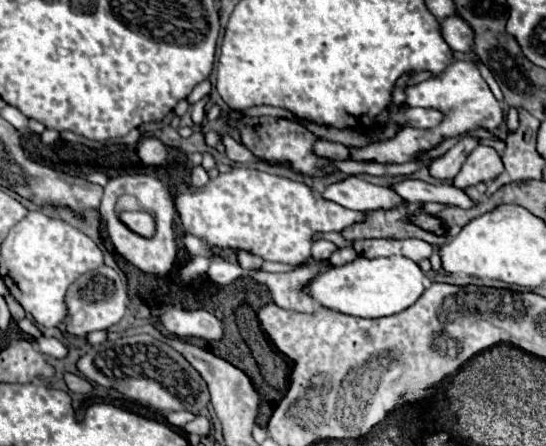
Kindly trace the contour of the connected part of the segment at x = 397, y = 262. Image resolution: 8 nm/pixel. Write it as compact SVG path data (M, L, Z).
M358 257L352 263L346 263L342 267L330 267L330 271L318 275L310 283L308 291L316 299L316 303L346 315L388 317L408 309L418 301L418 297L424 293L424 273L418 263L406 257Z

